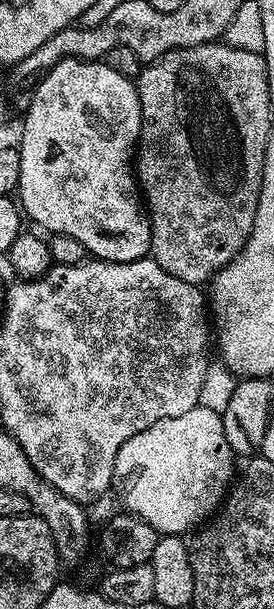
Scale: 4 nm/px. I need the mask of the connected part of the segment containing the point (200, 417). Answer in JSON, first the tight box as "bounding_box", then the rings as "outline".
{"bounding_box":[117,406,237,537],"outline":[[[197,406],[189,409],[189,413],[181,413],[181,417],[162,419],[157,421],[157,425],[149,425],[149,429],[141,429],[137,437],[129,437],[129,441],[125,441],[121,449],[117,449],[117,491],[119,487],[119,495],[127,506],[124,508],[130,514],[141,517],[149,525],[153,525],[153,529],[158,531],[160,536],[183,537],[192,529],[198,528],[208,517],[216,514],[217,508],[224,502],[232,486],[231,470],[234,469],[235,462],[237,456],[231,450],[229,441],[225,441],[222,414]]]}

